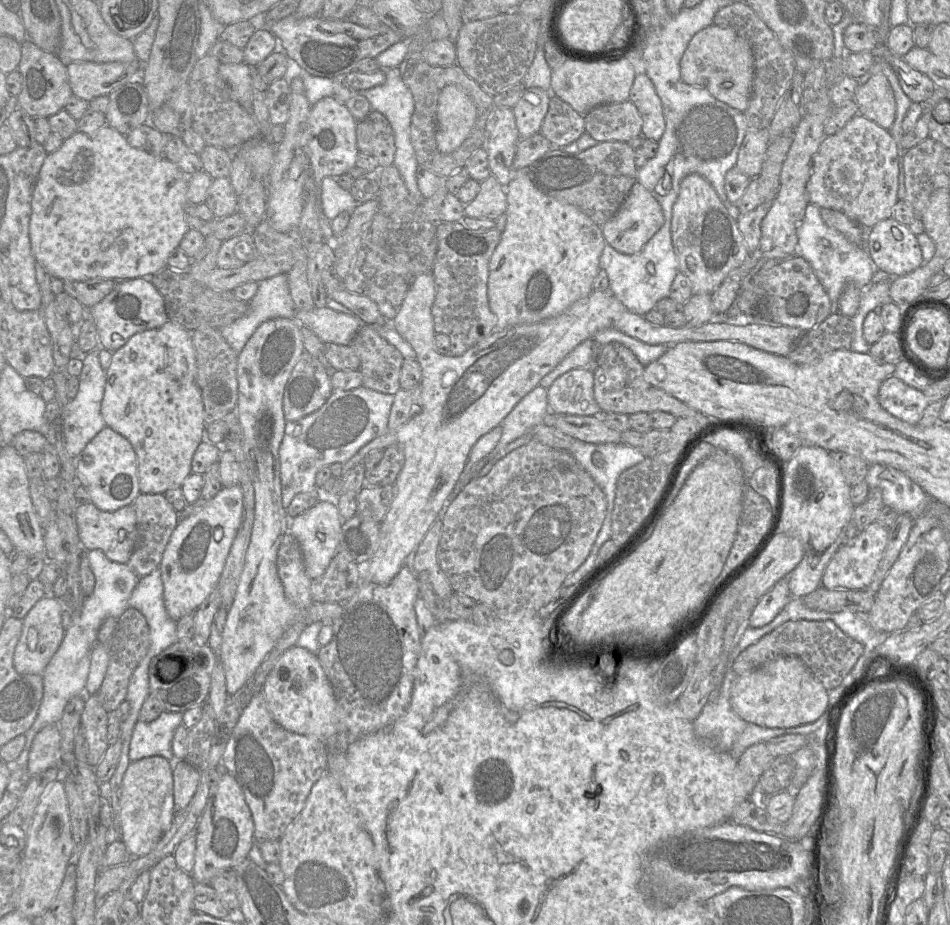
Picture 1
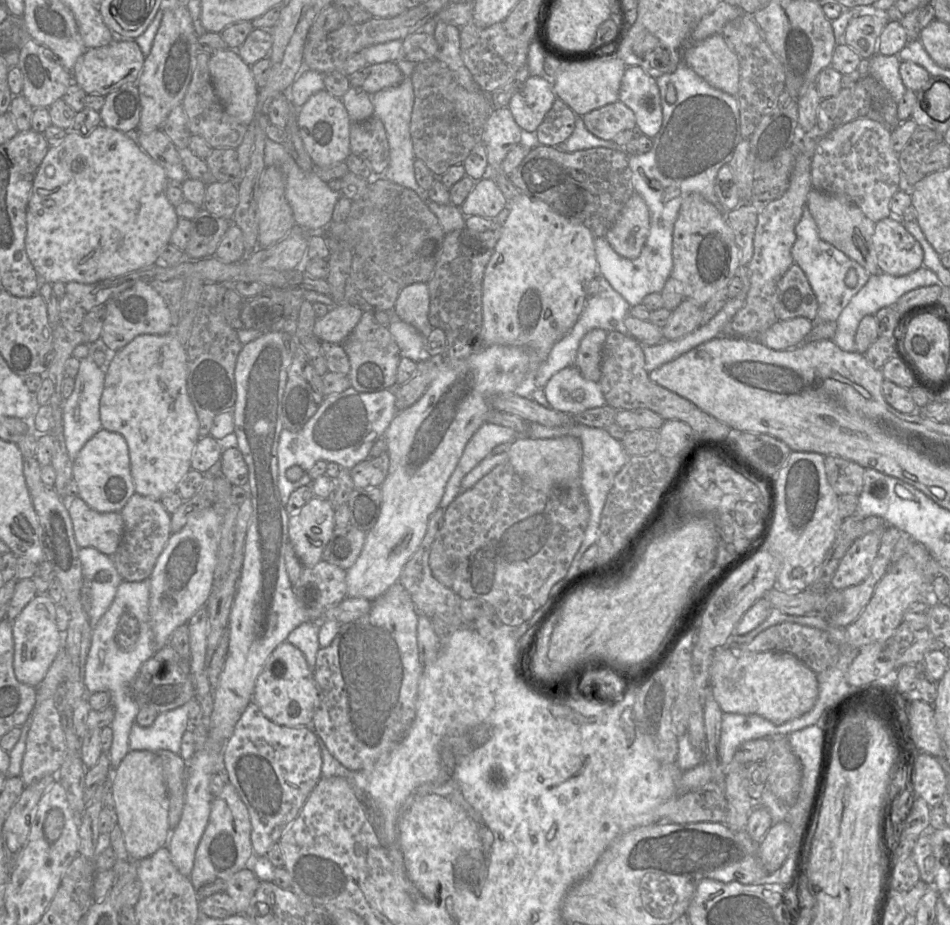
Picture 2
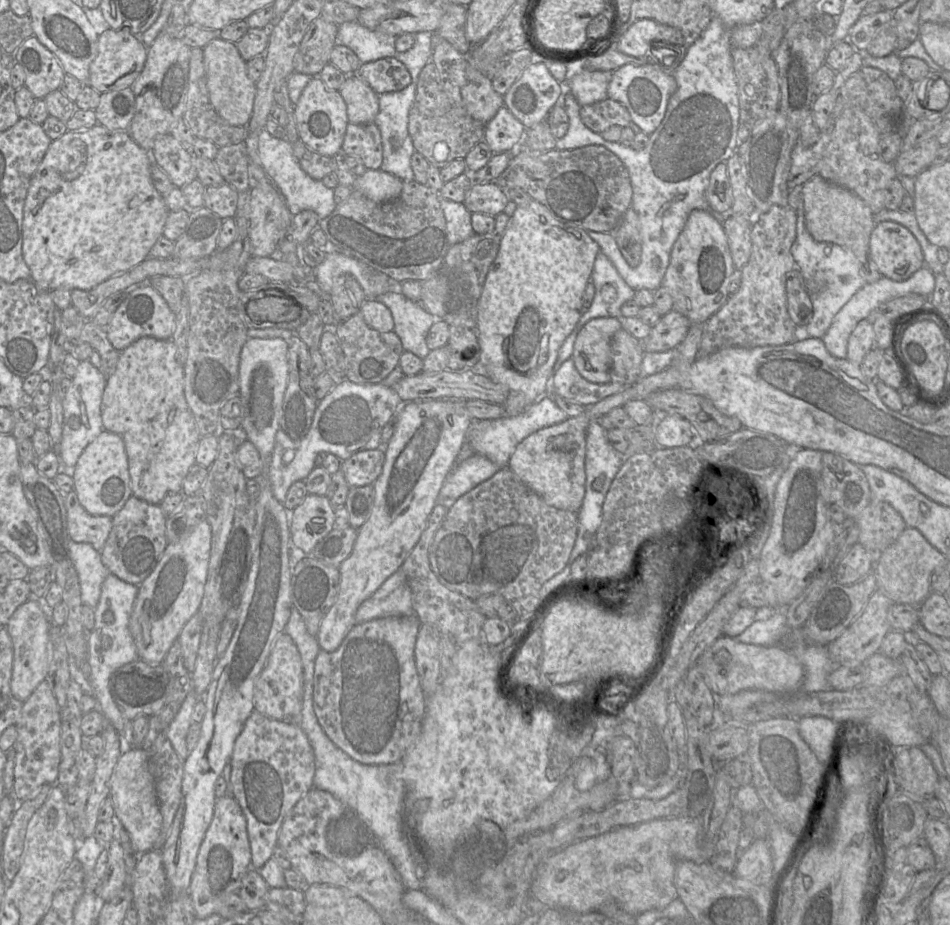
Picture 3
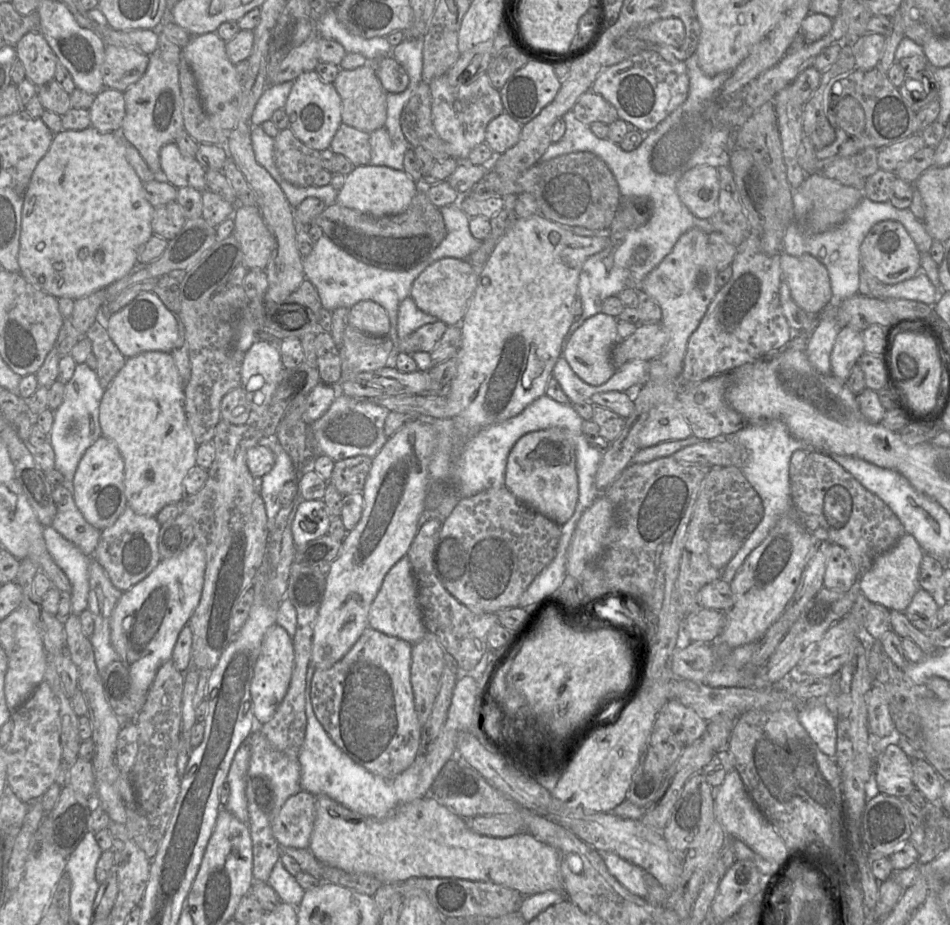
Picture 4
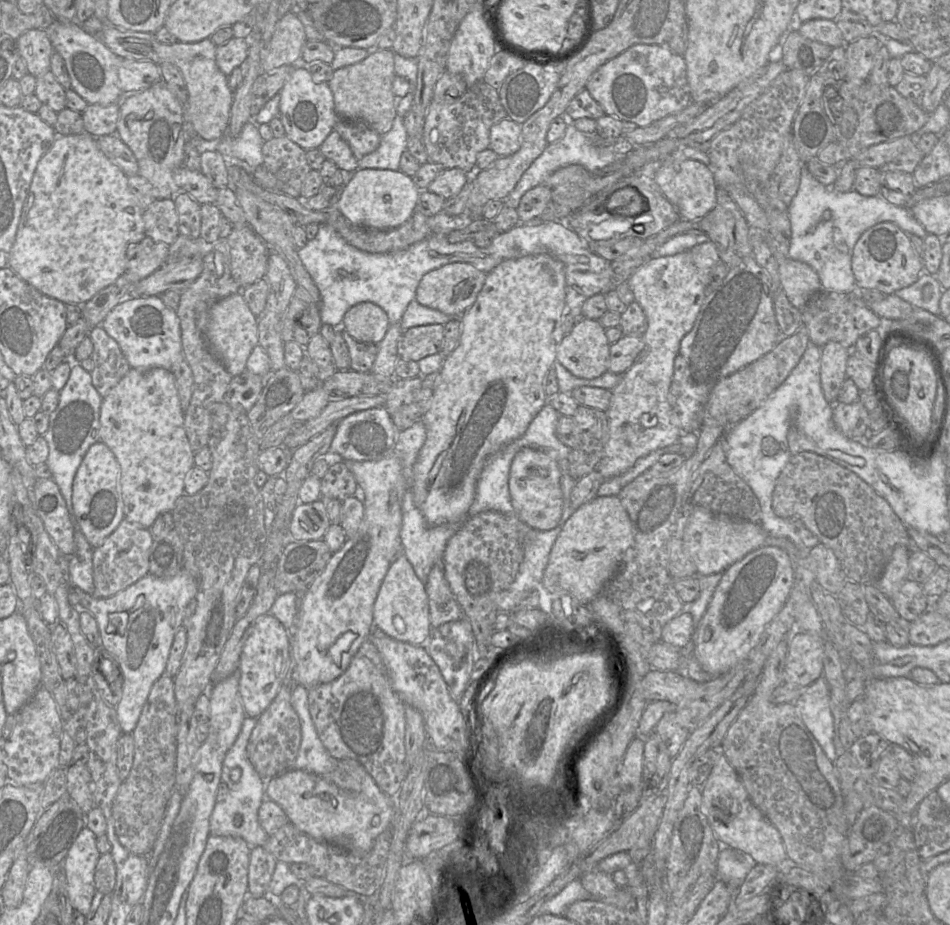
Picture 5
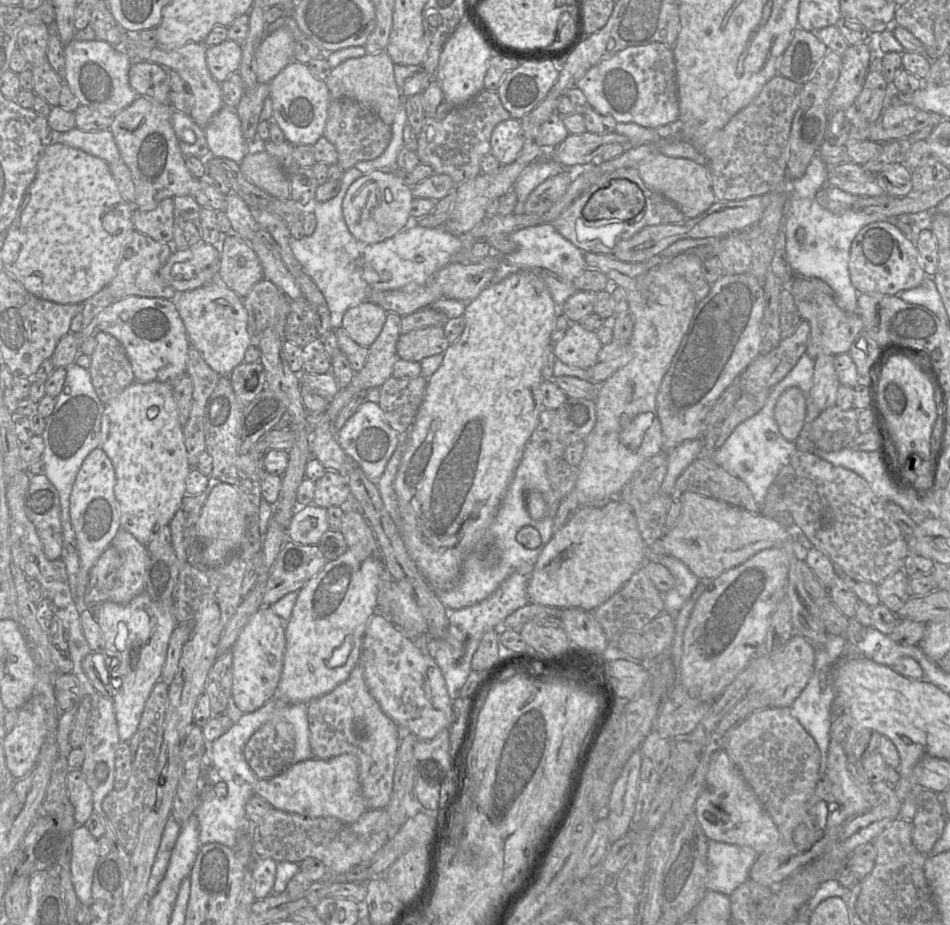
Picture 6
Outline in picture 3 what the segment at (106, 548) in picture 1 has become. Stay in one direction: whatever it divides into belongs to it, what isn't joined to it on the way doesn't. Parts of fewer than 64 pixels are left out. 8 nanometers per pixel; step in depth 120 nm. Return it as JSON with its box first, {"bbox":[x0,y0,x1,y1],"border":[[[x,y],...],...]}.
{"bbox":[63,490,113,552],"border":[[[74,490],[63,493],[63,501],[70,539],[78,543],[88,543],[101,552],[112,528],[113,517],[89,514],[81,506]]]}

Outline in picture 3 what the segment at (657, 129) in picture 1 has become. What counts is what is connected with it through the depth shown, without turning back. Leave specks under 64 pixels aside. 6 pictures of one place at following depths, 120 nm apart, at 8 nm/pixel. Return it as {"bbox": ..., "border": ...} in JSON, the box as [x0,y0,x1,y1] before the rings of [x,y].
{"bbox":[607,60,677,135],"border":[[[661,60],[660,64],[635,65],[626,64],[612,72],[607,94],[612,100],[618,101],[630,113],[631,119],[640,130],[651,135],[661,124],[666,114],[669,98],[677,89],[673,74],[668,74],[660,69],[666,66]]]}

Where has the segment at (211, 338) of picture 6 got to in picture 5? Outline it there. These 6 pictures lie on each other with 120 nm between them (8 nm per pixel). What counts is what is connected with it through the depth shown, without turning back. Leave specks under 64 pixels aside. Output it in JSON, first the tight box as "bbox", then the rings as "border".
{"bbox":[204,292,258,377],"border":[[[241,292],[222,298],[212,305],[204,336],[210,351],[233,377],[246,369],[247,359],[258,345],[258,317],[252,313]]]}

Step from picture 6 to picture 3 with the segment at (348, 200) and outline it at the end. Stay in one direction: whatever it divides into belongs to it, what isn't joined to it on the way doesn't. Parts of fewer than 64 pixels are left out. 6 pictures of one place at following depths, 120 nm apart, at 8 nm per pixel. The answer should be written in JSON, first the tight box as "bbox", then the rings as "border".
{"bbox":[353,169,403,202],"border":[[[367,169],[356,178],[353,189],[374,201],[385,202],[396,199],[401,194],[403,184],[401,179],[381,169]]]}

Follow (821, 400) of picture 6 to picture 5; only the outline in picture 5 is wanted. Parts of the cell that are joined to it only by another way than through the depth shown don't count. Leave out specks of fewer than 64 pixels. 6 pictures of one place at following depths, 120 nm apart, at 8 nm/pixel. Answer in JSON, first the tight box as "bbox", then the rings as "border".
{"bbox":[820,342,852,402],"border":[[[828,342],[822,347],[820,380],[826,401],[838,402],[838,396],[846,379],[846,363],[852,349],[838,342]]]}

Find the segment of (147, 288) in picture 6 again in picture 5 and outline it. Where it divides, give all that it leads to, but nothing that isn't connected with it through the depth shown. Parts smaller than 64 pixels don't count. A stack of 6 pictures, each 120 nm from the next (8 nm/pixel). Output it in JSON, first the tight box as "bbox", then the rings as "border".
{"bbox":[126,236,169,284],"border":[[[145,236],[126,250],[128,278],[136,284],[160,268],[167,258],[169,245]]]}

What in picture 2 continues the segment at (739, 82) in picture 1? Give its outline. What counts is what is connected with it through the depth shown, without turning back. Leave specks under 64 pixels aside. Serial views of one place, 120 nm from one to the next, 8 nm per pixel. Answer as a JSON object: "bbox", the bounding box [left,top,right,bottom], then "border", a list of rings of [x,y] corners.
{"bbox":[683,34,739,96],"border":[[[714,34],[683,50],[689,68],[712,87],[736,96],[739,89],[739,60],[722,34]]]}

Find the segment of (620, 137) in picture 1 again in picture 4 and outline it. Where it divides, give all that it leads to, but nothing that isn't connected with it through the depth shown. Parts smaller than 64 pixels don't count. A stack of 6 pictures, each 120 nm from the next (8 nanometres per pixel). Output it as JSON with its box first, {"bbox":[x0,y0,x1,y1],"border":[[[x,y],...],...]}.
{"bbox":[572,90,619,126],"border":[[[591,90],[577,100],[572,111],[581,123],[588,126],[593,122],[609,125],[619,119],[616,108],[601,95]]]}

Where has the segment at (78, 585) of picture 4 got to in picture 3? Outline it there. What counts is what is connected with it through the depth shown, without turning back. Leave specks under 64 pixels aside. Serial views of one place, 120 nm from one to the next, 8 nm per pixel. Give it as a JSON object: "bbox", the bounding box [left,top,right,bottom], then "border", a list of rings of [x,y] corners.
{"bbox":[69,541,111,609],"border":[[[69,541],[69,555],[78,574],[82,604],[94,609],[102,583],[111,572],[102,563],[100,552],[88,543]]]}

